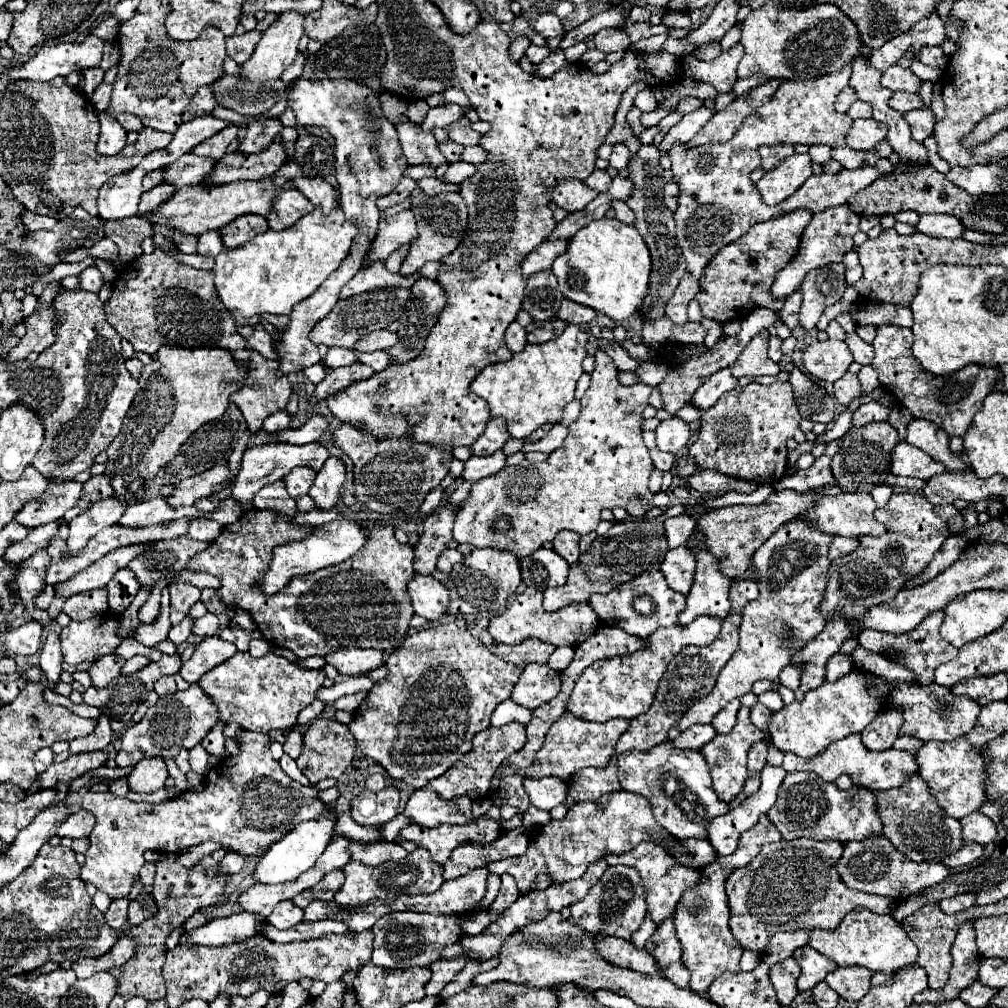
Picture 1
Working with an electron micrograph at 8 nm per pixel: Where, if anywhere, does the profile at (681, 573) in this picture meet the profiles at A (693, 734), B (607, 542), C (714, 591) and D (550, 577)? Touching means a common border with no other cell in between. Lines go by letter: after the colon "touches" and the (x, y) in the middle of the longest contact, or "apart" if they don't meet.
A: apart
B: touches (663, 558)
C: touches (694, 570)
D: apart

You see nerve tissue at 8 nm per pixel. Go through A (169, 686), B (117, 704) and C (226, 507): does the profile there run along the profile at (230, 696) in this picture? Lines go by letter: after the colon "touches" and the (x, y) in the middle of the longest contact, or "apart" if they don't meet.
A: apart
B: apart
C: apart

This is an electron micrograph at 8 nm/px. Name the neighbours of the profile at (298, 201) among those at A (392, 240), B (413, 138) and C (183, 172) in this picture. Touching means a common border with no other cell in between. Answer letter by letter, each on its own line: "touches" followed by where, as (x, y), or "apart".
A: apart
B: apart
C: apart

